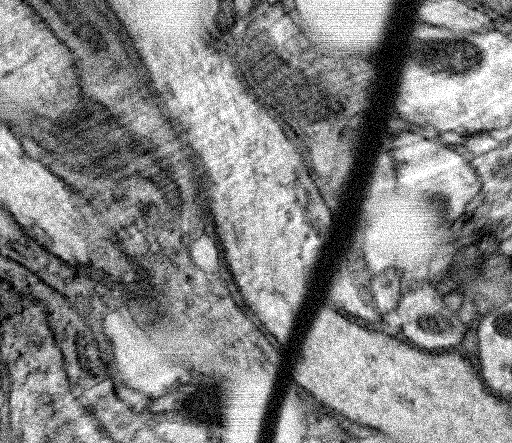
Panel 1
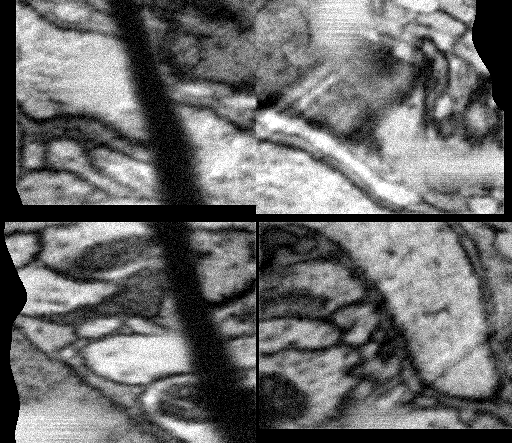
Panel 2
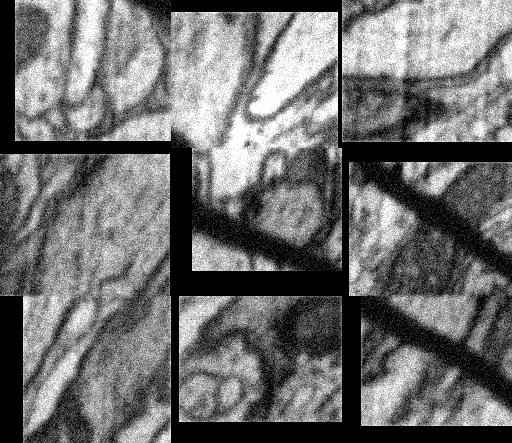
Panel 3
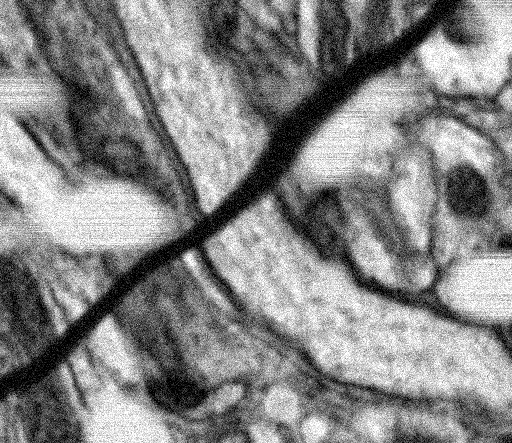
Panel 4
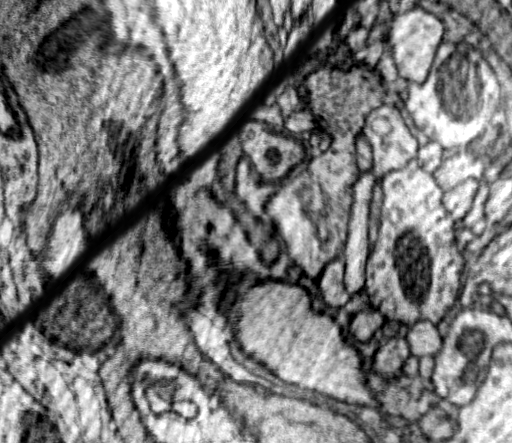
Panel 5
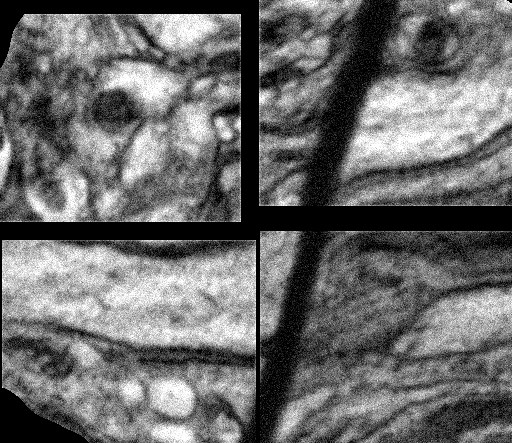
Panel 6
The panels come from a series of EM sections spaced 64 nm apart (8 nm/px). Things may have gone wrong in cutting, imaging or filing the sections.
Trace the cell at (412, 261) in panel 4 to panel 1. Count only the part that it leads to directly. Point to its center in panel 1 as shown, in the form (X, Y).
(385, 290)

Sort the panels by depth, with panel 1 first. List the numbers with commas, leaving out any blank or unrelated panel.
1, 6, 4, 2, 3, 5

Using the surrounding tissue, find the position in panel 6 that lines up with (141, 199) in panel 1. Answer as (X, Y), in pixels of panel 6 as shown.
(374, 269)

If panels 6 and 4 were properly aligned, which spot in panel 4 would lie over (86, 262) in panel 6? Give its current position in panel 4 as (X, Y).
(430, 327)

